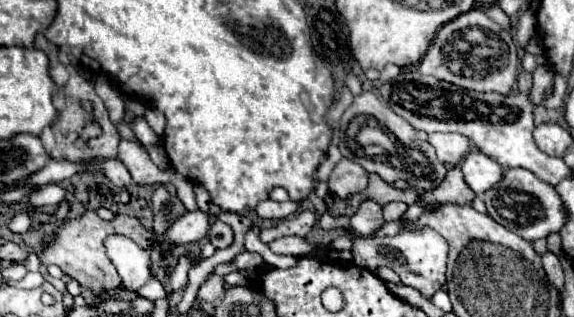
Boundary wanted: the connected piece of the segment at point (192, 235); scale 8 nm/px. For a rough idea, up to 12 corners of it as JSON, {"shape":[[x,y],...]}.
{"shape":[[185,212],[165,230],[169,246],[201,242],[211,214]]}

